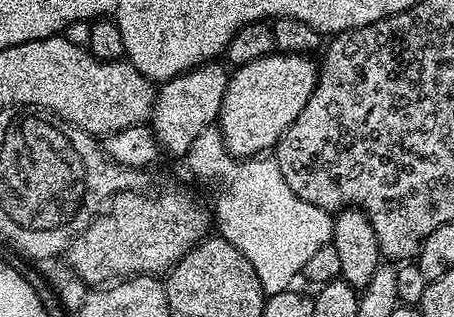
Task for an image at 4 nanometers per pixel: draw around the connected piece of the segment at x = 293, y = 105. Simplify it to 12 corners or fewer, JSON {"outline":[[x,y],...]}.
{"outline":[[309,54],[230,74],[216,123],[228,154],[273,151],[318,83]]}

